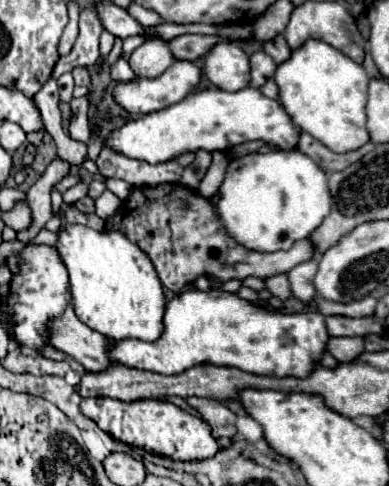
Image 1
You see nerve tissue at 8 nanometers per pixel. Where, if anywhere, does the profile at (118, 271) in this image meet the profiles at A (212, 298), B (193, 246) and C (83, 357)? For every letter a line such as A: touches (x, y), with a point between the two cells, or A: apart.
A: touches (144, 339)
B: touches (140, 250)
C: touches (88, 325)

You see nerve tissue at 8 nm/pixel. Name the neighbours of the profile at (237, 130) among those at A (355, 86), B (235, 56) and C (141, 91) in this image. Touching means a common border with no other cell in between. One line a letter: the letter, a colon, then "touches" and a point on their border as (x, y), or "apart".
A: touches (288, 115)
B: touches (228, 91)
C: touches (172, 103)

